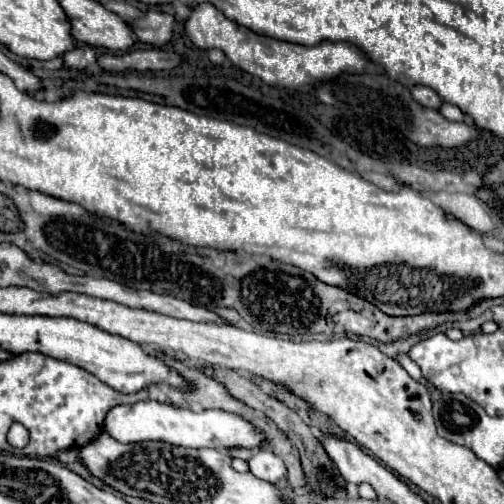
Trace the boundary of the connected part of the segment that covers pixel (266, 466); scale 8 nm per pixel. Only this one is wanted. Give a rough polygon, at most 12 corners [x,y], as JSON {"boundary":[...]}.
{"boundary":[[256,451],[248,461],[258,479],[278,483],[288,471],[272,451]]}

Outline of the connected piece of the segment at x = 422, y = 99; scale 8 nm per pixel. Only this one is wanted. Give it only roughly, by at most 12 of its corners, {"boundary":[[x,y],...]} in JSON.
{"boundary":[[416,85],[412,95],[430,109],[440,109],[440,95],[430,87]]}

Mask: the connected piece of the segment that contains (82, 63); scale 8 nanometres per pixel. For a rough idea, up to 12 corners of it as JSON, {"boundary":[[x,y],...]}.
{"boundary":[[90,45],[64,53],[64,67],[86,69],[96,63]]}

